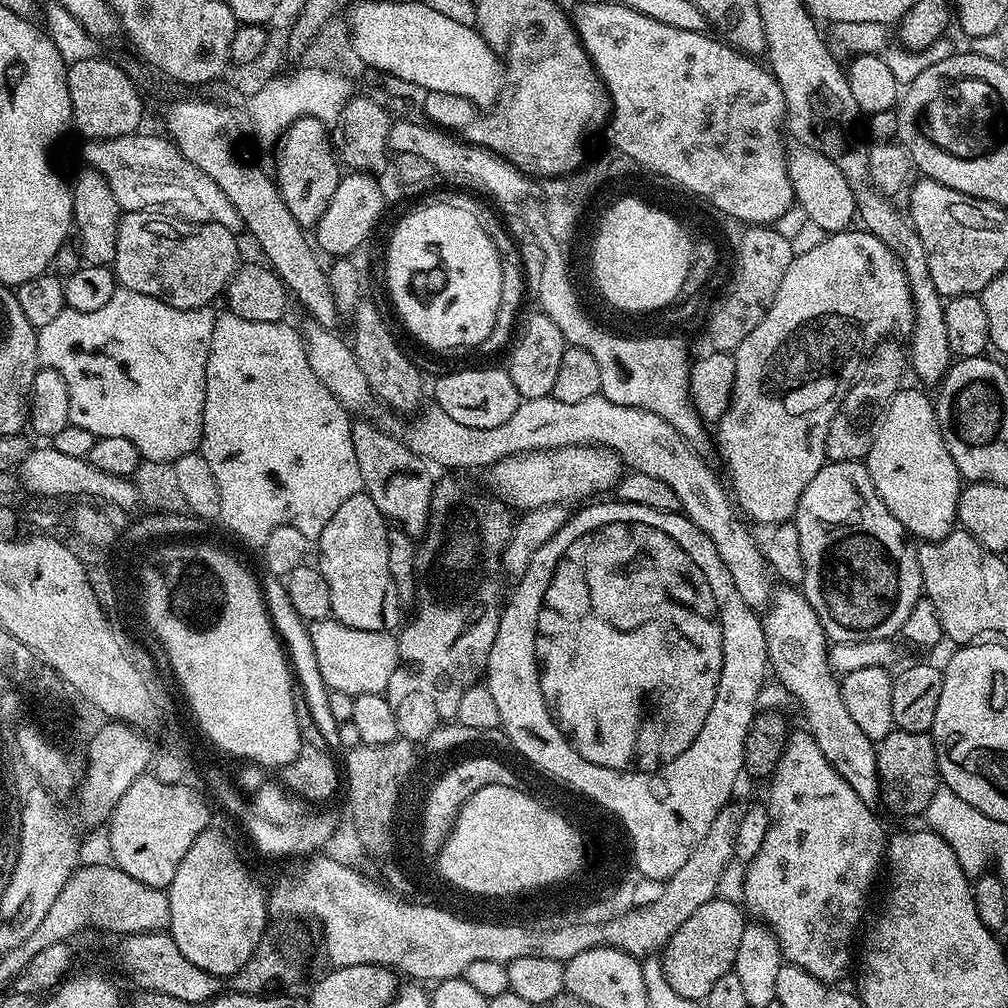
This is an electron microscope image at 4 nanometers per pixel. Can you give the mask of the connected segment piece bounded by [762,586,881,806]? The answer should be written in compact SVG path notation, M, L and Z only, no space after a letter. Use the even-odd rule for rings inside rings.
M780 586L773 591L772 599L762 616L768 663L776 671L780 684L800 703L804 711L807 731L816 741L822 758L846 778L854 794L870 806L881 803L876 744L862 734L862 726L850 718L844 696L840 693L841 681L834 677L828 666L830 641L814 606L796 586ZM768 612L768 613L767 613ZM836 679L836 680L834 680Z

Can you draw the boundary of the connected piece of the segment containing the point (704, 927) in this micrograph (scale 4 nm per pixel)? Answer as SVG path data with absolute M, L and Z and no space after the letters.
M715 898L698 907L686 922L674 931L659 957L666 982L683 1000L707 1001L714 982L733 971L738 958L738 945L746 923L739 903Z

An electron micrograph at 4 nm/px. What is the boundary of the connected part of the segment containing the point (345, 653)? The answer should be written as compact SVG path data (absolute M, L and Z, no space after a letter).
M329 618L308 624L318 670L330 691L358 697L362 694L383 695L394 670L400 664L399 641L393 633L354 630L340 620Z

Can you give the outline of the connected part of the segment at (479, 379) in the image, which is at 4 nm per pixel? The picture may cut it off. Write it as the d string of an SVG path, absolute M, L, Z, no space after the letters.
M503 367L500 368L464 368L461 372L448 372L445 376L440 376L436 380L436 385L431 385L430 392L436 395L435 407L446 410L450 418L455 418L457 422L462 422L462 426L478 426L479 428L489 428L490 426L502 426L514 410L518 410L520 405L520 395L518 390L514 390L514 382L510 382L510 374Z

